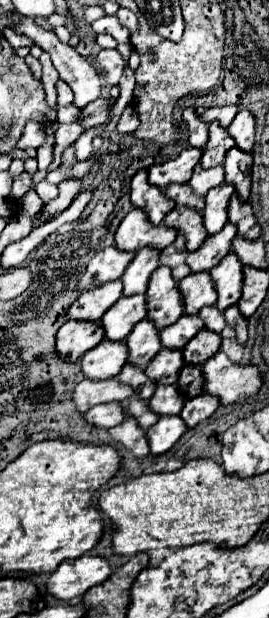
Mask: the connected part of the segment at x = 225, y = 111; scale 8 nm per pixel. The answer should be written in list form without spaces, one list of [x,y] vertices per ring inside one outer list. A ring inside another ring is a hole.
[[[226,104],[226,106],[214,106],[214,108],[208,108],[204,114],[200,114],[200,118],[204,122],[212,122],[212,120],[218,120],[224,128],[230,126],[232,118],[236,116],[238,112],[238,106],[236,104]]]

